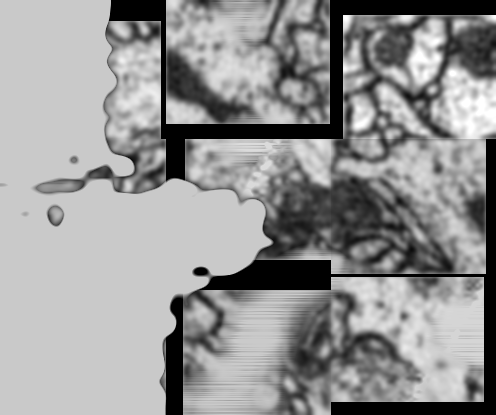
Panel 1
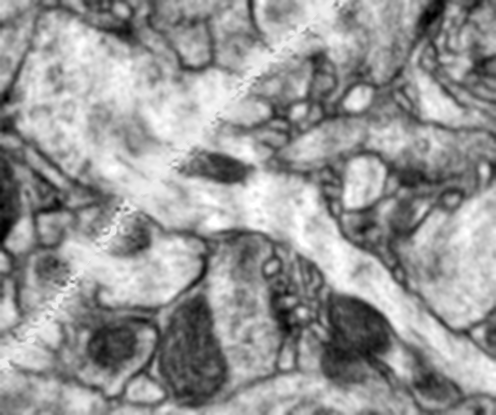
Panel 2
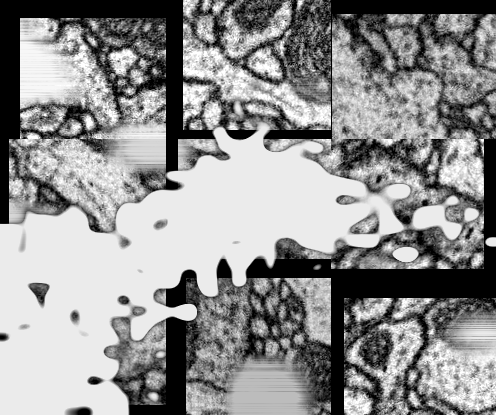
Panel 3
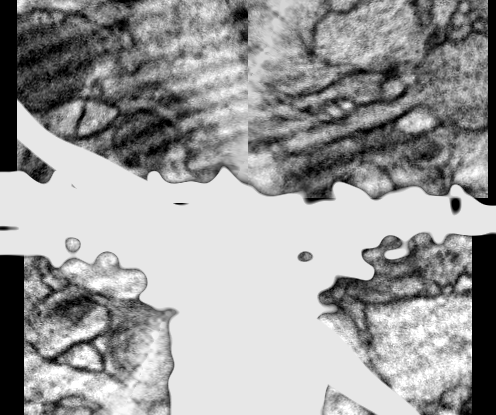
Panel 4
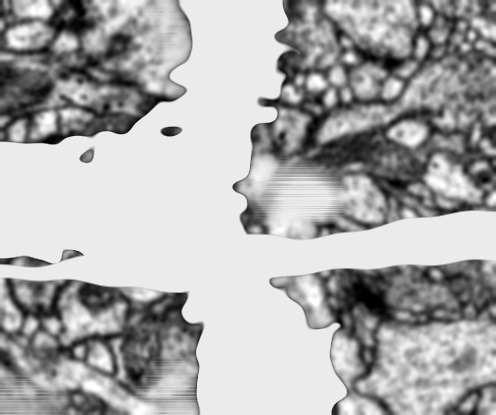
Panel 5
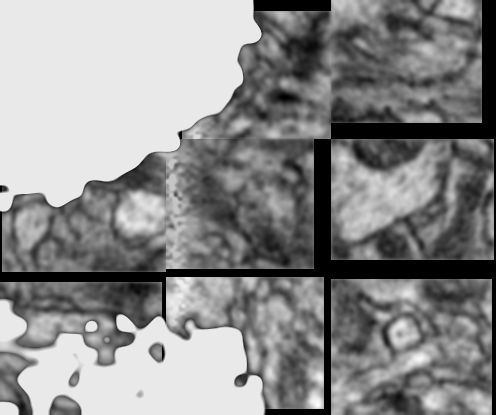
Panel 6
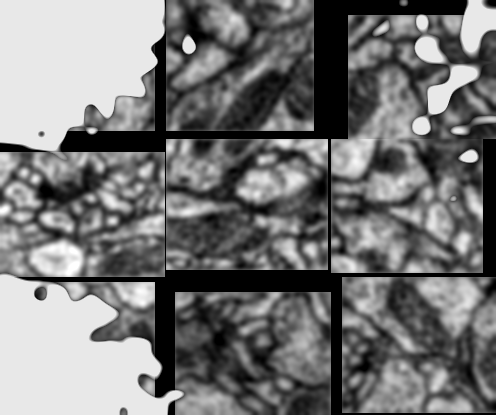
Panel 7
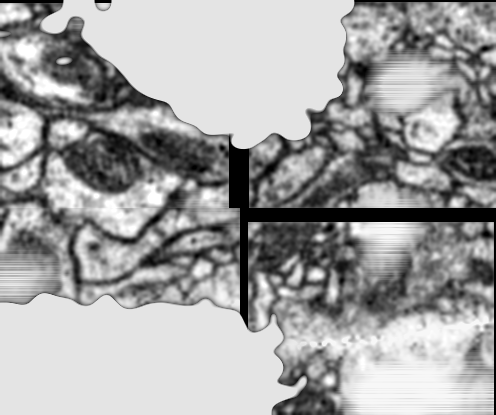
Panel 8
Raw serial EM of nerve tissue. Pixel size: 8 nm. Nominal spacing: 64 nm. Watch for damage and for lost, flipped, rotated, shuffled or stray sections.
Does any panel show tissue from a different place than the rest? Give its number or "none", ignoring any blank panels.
none

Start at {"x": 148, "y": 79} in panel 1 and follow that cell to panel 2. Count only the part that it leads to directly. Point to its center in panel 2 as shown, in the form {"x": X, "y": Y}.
{"x": 451, "y": 267}

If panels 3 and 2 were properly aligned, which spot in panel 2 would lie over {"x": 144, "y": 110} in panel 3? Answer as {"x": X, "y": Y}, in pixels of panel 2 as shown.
{"x": 374, "y": 18}

